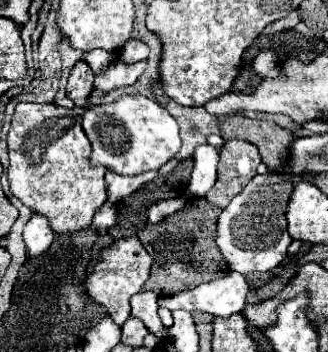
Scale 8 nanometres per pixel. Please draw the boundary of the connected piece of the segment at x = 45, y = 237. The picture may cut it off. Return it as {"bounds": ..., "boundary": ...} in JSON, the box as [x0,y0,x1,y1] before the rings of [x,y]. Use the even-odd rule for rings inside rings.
{"bounds":[23,213,55,257],"boundary":[[[33,213],[23,231],[23,239],[29,255],[37,257],[45,249],[49,249],[49,245],[53,243],[53,235],[55,233],[49,229],[49,221],[45,221],[45,217],[41,217],[39,213]]]}

